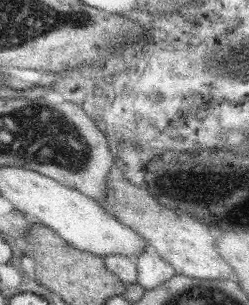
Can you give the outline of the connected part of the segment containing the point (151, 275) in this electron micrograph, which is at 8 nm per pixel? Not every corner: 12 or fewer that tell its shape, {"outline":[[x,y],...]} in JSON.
{"outline":[[150,246],[133,261],[136,283],[144,289],[162,284],[175,270]]}

